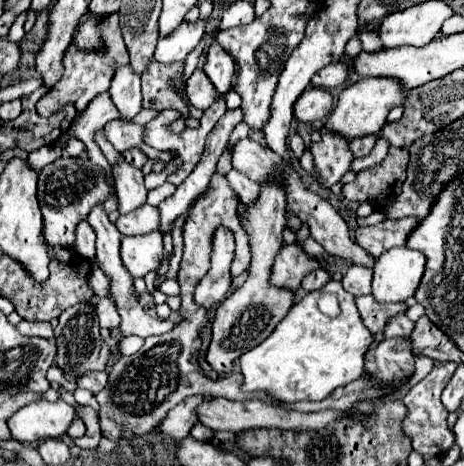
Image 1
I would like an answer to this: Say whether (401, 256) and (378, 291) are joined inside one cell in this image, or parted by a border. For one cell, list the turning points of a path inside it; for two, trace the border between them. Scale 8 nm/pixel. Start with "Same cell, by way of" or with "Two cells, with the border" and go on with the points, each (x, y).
Same cell, by way of (391, 274)

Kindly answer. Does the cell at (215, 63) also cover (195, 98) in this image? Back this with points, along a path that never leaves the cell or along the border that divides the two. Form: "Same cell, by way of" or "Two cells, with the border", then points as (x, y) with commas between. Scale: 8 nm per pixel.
Two cells, with the border (203, 69), (203, 72), (206, 73), (208, 79), (210, 79), (211, 81), (211, 84), (214, 85), (216, 91), (219, 93), (219, 96)

